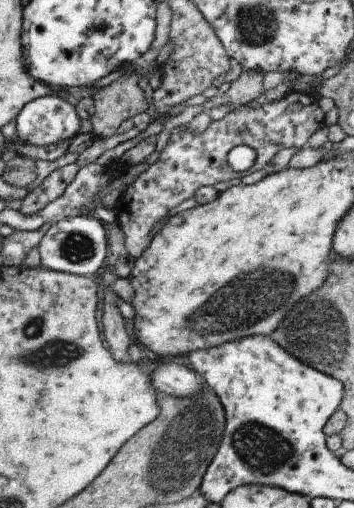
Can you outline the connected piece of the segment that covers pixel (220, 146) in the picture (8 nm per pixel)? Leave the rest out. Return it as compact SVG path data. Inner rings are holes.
M292 90L287 94L284 98L281 98L281 100L277 100L277 102L271 102L270 104L265 104L261 106L260 108L257 108L255 110L245 110L242 109L241 107L237 106L235 108L234 112L231 112L227 115L224 116L219 121L214 121L213 124L211 124L211 127L204 133L204 134L192 134L192 133L187 133L186 132L186 124L179 126L172 130L169 142L167 146L162 150L160 157L156 160L156 162L151 165L150 167L147 168L147 170L143 173L141 173L134 182L130 185L130 188L127 188L127 190L123 193L121 196L121 199L118 203L118 221L120 226L122 227L122 230L124 231L125 237L126 237L126 250L127 253L135 260L141 258L141 256L151 247L151 242L154 242L155 236L157 236L158 232L153 235L153 228L161 222L161 220L165 220L167 216L169 216L169 212L173 212L177 206L181 206L181 202L185 202L185 200L189 200L189 198L193 198L193 195L195 194L195 191L198 187L201 186L208 186L212 184L217 184L217 182L224 182L225 184L229 182L229 180L235 180L235 179L240 179L243 178L246 175L249 175L250 173L257 172L265 164L273 158L273 154L277 152L277 150L281 150L281 148L303 148L305 147L305 144L307 143L307 140L309 140L309 136L313 135L313 132L316 132L321 128L321 124L324 124L324 114L319 110L319 106L317 106L317 102L313 100L313 95L308 94L308 93L298 93L298 92L293 92ZM245 144L246 146L251 146L255 152L257 152L257 159L256 162L254 163L254 166L250 169L247 170L246 172L236 172L232 167L231 164L229 163L228 157L230 156L230 153L237 147L237 146L242 146Z

